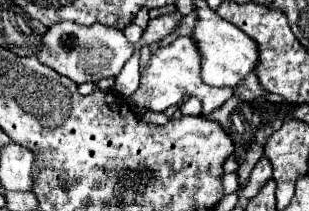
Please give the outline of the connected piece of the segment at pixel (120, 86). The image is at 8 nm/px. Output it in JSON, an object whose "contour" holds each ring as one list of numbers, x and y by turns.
{"contour":[[136,51,127,60,120,74,115,79,114,92,128,98,140,84,140,51]]}

